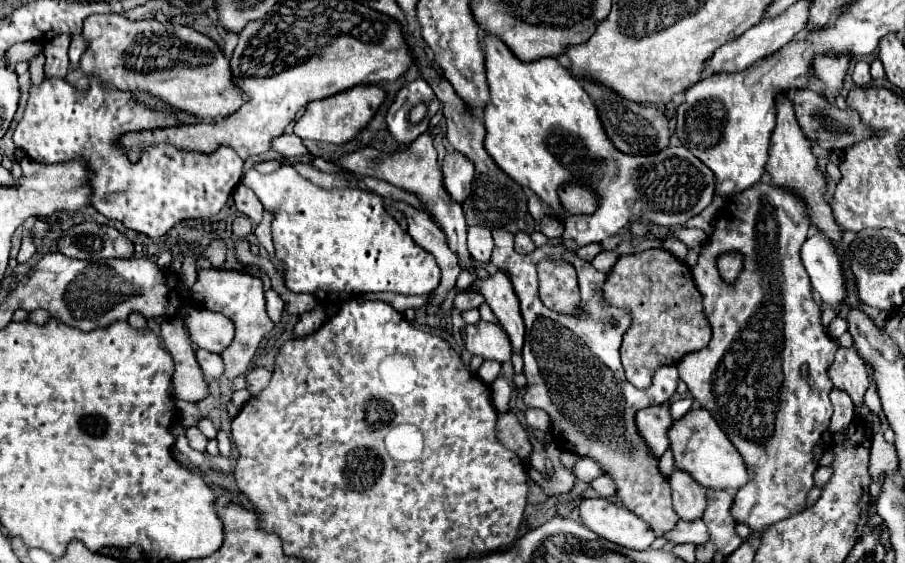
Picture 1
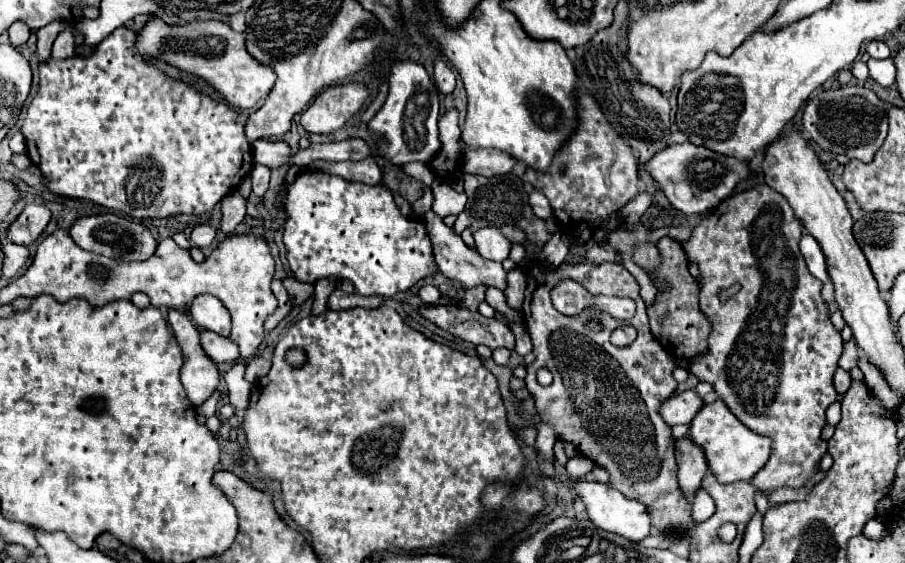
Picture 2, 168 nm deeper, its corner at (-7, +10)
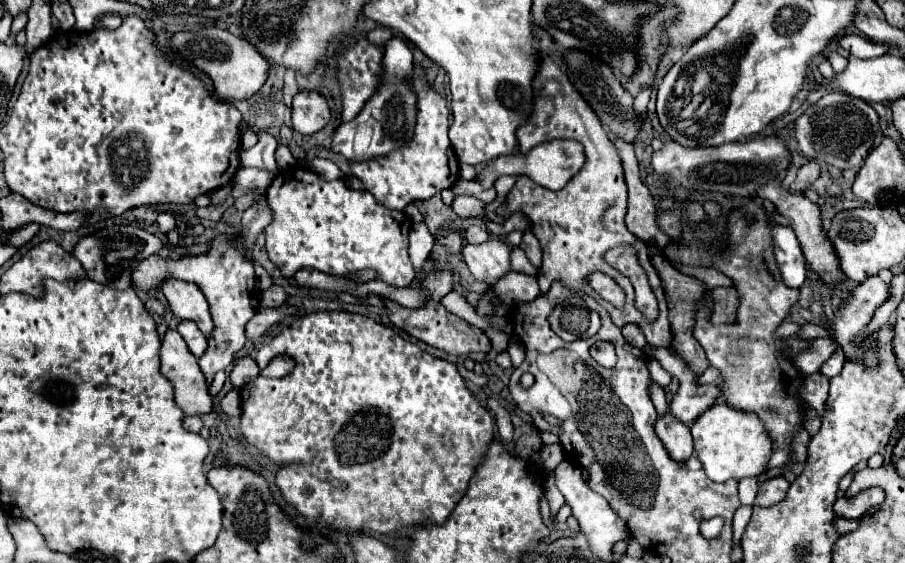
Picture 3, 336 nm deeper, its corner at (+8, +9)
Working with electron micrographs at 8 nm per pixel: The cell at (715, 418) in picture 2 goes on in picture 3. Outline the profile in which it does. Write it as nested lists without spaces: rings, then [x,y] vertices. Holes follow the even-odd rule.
[[[718,402],[708,408],[692,426],[694,450],[708,474],[714,482],[726,482],[730,478],[742,480],[746,476],[762,476],[768,470],[768,460],[772,456],[772,438],[764,422],[754,412],[744,412],[728,406],[726,402]]]

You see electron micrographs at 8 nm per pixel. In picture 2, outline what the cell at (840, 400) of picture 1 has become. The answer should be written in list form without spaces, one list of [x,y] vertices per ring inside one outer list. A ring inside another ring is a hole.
[[[837,369],[835,377],[833,377],[833,383],[835,383],[837,393],[845,393],[851,387],[851,375],[847,371],[843,371],[843,369]]]

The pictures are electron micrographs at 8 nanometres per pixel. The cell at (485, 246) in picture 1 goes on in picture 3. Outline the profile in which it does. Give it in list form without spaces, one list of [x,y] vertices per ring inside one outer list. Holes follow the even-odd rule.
[[[490,238],[484,244],[466,244],[462,256],[478,282],[494,286],[510,270],[510,252],[512,248],[506,242]]]

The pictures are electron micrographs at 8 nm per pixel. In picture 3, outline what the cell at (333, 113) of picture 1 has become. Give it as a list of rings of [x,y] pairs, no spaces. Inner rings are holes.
[[[302,90],[292,100],[292,128],[300,134],[320,132],[330,120],[328,100],[320,92]]]

